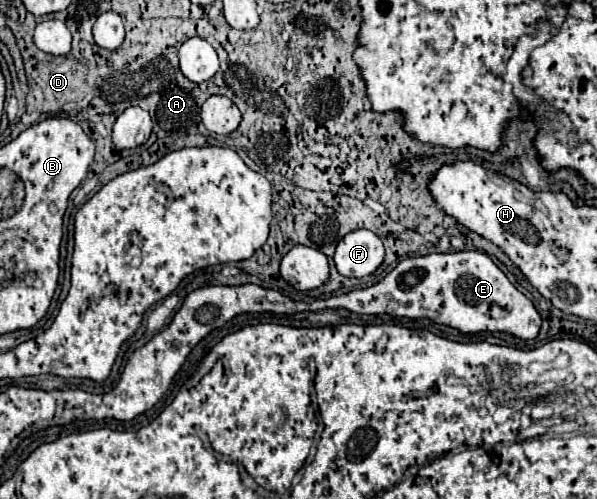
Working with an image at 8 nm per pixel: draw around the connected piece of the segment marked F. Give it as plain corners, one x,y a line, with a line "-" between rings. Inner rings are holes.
368,229
348,233
336,247
334,263
340,275
366,277
372,275
384,261
384,247
378,235

